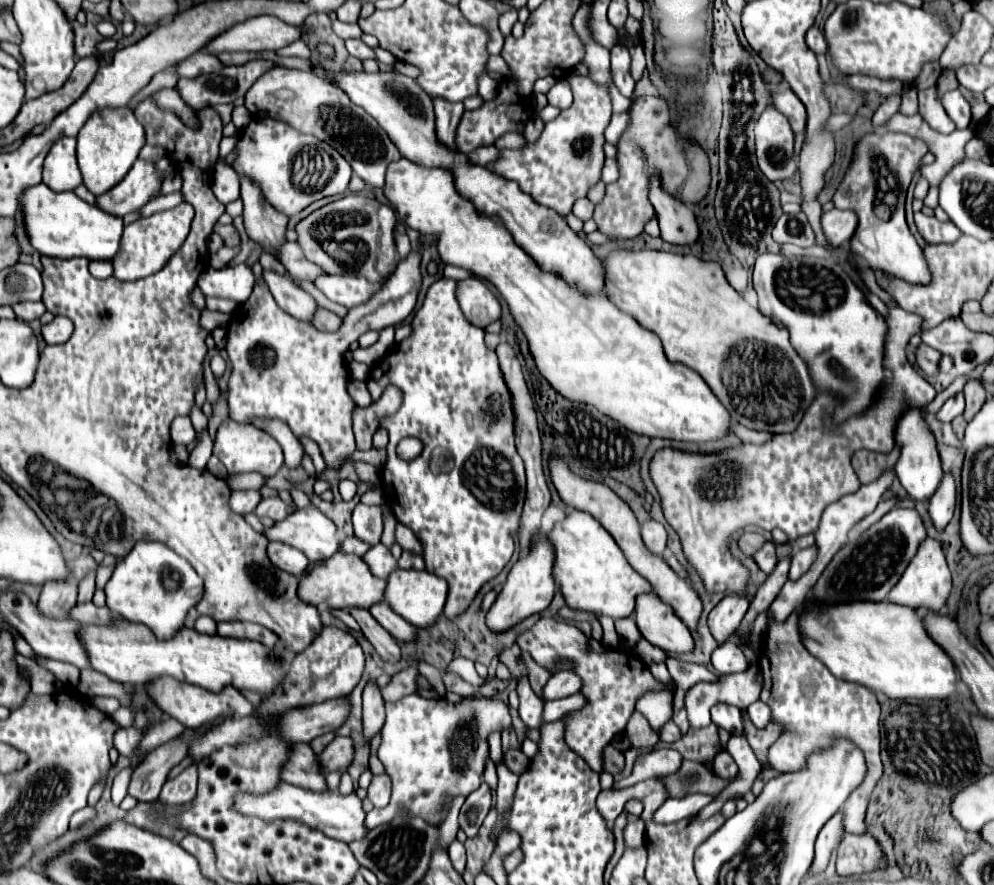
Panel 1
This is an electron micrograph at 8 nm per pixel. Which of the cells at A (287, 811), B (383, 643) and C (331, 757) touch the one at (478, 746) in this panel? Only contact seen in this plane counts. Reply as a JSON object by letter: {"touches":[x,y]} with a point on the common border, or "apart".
{"A":{"touches":[365,821]},"B":"apart","C":"apart"}

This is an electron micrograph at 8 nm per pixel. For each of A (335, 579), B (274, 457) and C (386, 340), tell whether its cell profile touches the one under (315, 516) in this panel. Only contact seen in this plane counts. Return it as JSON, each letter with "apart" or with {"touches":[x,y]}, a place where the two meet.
{"A":{"touches":[325,559]},"B":"apart","C":"apart"}

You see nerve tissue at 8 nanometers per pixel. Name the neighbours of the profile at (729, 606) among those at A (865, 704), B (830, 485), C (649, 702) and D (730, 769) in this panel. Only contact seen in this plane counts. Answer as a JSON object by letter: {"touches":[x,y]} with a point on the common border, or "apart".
{"A":"apart","B":{"touches":[736,593]},"C":"apart","D":"apart"}

